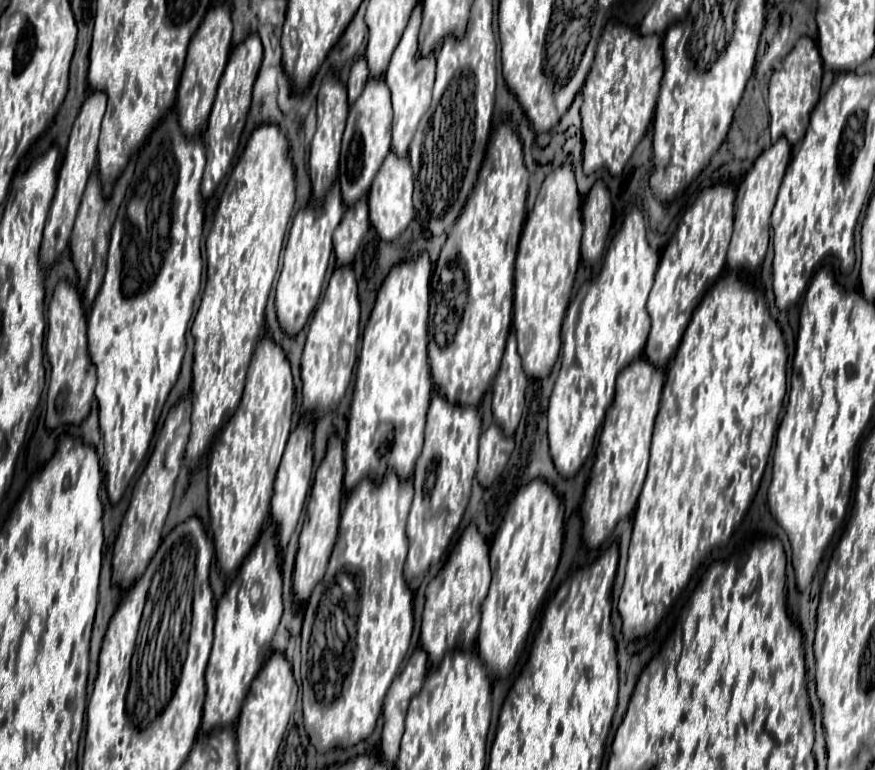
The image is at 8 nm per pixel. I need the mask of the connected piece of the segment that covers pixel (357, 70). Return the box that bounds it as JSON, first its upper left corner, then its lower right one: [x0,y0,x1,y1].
[346,56,368,104]

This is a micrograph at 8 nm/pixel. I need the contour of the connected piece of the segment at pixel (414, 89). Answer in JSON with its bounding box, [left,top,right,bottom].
[386,4,434,156]

